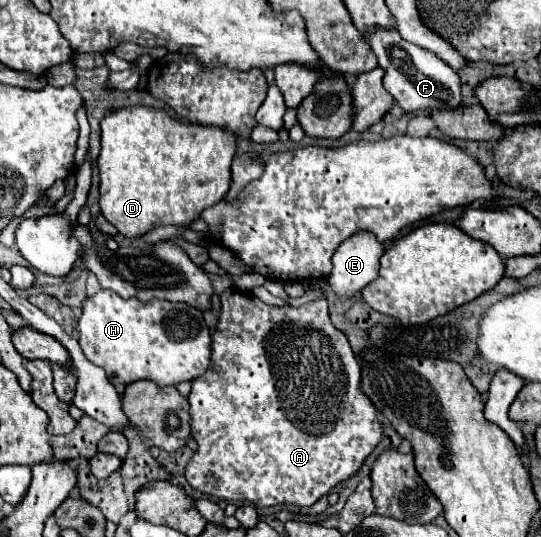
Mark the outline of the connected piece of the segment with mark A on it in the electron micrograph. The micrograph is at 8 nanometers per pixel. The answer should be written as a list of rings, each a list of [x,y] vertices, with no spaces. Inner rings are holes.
[[[230,287],[224,293],[220,293],[220,303],[222,303],[222,309],[220,309],[218,325],[212,333],[210,367],[204,375],[200,375],[192,381],[192,391],[188,395],[190,417],[192,417],[192,435],[198,443],[198,451],[194,453],[194,457],[190,459],[190,463],[186,467],[186,479],[200,493],[206,493],[212,497],[222,497],[222,499],[228,499],[234,503],[248,501],[258,507],[270,507],[270,505],[280,505],[280,503],[290,503],[290,505],[300,505],[300,507],[314,505],[336,483],[354,475],[360,469],[362,461],[372,453],[372,449],[382,439],[382,425],[376,417],[376,407],[360,389],[360,367],[354,359],[350,343],[348,343],[346,335],[330,323],[326,297],[304,303],[300,307],[272,307],[272,305],[262,303],[258,297],[254,297],[250,293],[240,293]]]

